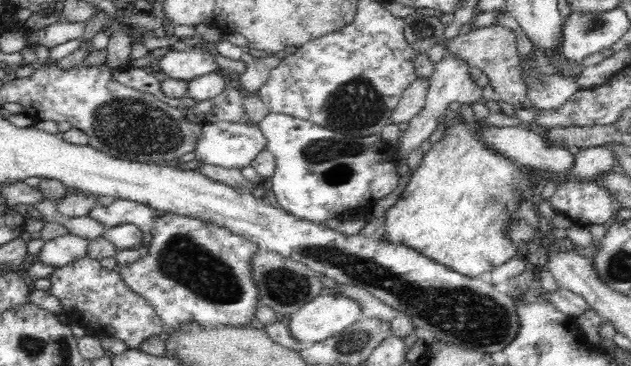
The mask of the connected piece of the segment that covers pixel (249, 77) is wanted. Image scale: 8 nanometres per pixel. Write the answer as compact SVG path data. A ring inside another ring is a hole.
M243 53L241 60L247 64L247 69L246 72L240 74L240 89L248 94L258 91L267 80L270 71L282 61L274 53L269 54L268 57L258 57L258 59L249 53Z

